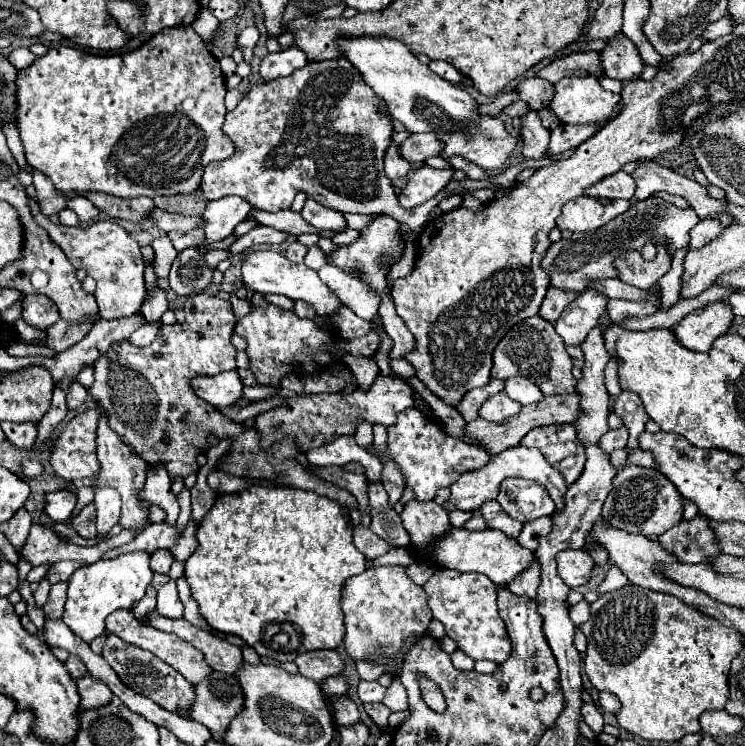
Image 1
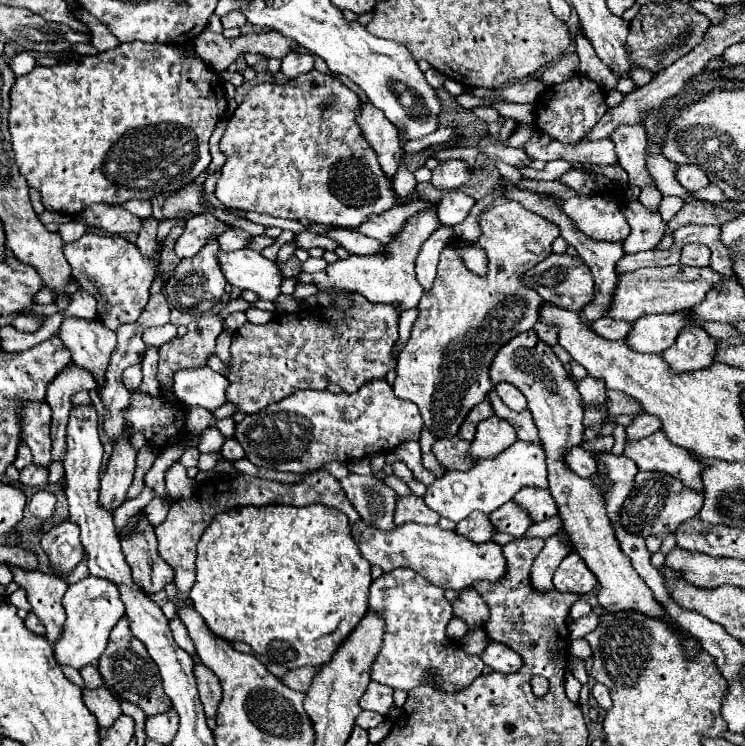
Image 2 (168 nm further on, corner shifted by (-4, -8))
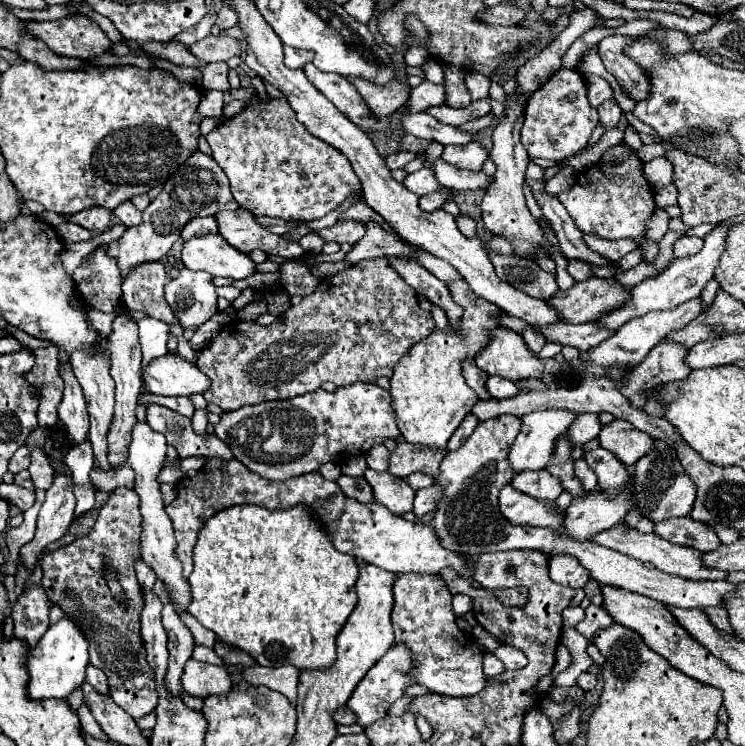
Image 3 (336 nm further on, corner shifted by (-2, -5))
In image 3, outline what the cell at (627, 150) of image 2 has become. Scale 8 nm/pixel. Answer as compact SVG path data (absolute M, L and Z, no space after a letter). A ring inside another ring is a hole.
M608 99L604 101L600 107L598 107L598 115L600 115L600 123L606 127L606 129L612 129L618 125L620 121L620 107L614 99Z

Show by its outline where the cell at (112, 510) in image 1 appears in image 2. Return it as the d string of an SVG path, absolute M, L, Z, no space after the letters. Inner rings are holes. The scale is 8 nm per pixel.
M124 432L120 442L114 444L112 458L100 476L102 486L100 486L98 502L106 512L114 512L116 508L120 508L124 504L126 492L132 484L136 450L128 444L128 438L130 438L130 434Z

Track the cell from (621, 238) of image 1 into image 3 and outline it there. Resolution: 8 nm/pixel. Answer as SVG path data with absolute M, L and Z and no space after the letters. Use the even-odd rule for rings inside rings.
M484 243L484 249L486 249L486 253L496 269L496 275L502 281L506 281L508 285L524 291L530 297L538 297L542 301L550 299L558 291L556 275L542 271L536 263L522 261L514 255L510 257L510 255L494 253L488 243Z

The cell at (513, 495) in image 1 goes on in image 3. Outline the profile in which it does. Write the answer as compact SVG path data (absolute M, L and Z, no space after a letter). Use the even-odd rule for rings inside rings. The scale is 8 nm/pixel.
M526 469L522 473L516 473L512 479L512 487L542 501L556 501L556 497L564 491L558 477L550 475L546 469L540 471Z

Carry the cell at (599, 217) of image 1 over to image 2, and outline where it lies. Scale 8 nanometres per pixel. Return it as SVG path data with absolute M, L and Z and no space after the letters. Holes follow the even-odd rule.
M608 194L568 198L562 202L562 210L574 226L592 240L624 240L630 232L618 202L610 200Z

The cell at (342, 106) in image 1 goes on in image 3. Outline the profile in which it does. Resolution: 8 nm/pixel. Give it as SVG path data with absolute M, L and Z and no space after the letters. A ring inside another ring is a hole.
M254 97L242 113L210 131L206 141L212 149L214 161L230 179L230 191L234 199L242 209L248 209L254 215L280 217L286 221L312 221L336 209L350 193L362 189L356 173L350 169L350 161L346 161L338 149L328 147L324 141L318 141L314 135L310 135L306 127L294 117L294 111L286 99L274 101L268 97L262 103L258 97Z

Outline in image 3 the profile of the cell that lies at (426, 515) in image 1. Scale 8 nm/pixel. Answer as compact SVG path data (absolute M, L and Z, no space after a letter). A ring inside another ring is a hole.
M366 469L364 479L370 483L374 499L392 513L400 515L412 509L414 489L404 479L394 477L388 471L374 471L374 469Z

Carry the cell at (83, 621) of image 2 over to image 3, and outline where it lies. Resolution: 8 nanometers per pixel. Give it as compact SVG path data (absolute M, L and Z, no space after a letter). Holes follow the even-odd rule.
M60 619L56 625L50 625L38 645L30 649L24 657L26 669L28 669L28 687L26 695L32 701L42 699L66 699L74 689L78 689L86 679L86 667L88 667L88 645L82 637L80 629L68 619Z

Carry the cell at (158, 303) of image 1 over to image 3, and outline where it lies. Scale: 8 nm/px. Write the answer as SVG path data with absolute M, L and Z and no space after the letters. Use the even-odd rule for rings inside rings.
M148 405L148 415L146 415L148 425L162 433L168 439L168 445L172 445L182 459L192 457L192 455L202 455L202 457L232 457L230 449L218 441L214 435L198 435L192 429L192 423L188 417L182 417L180 413L160 407L160 405Z

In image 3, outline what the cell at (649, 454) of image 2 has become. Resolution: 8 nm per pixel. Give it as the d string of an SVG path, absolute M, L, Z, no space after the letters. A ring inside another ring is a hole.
M614 419L608 425L602 425L598 433L598 443L602 449L614 453L626 467L632 467L640 457L650 453L652 437L634 429L628 421Z

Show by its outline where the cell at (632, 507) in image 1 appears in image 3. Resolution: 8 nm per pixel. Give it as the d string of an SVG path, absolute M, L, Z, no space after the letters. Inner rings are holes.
M654 439L654 447L648 455L636 461L634 465L634 493L636 493L636 509L642 517L652 519L654 523L670 519L670 517L684 517L690 513L694 499L696 499L696 485L688 477L686 469L682 467L676 451L662 439Z

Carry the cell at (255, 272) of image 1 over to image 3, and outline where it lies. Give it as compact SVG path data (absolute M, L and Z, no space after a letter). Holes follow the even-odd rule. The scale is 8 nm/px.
M218 233L184 241L180 261L192 271L206 271L214 277L246 279L256 273L256 263Z

